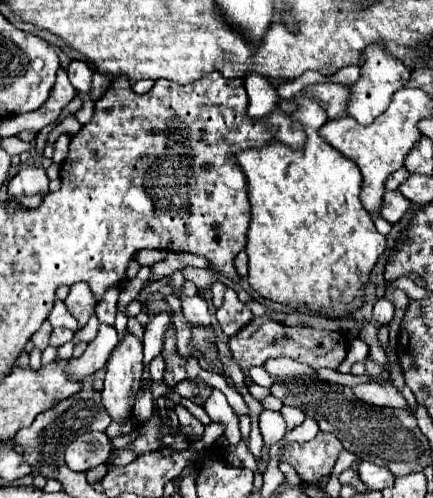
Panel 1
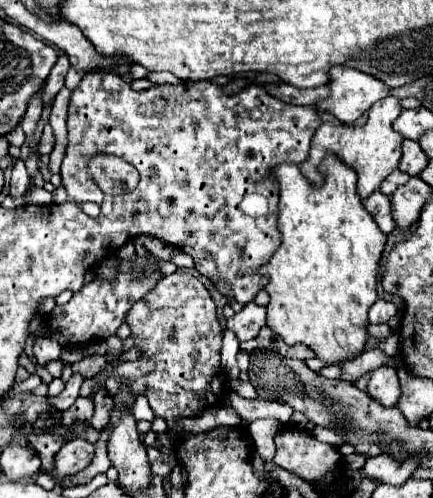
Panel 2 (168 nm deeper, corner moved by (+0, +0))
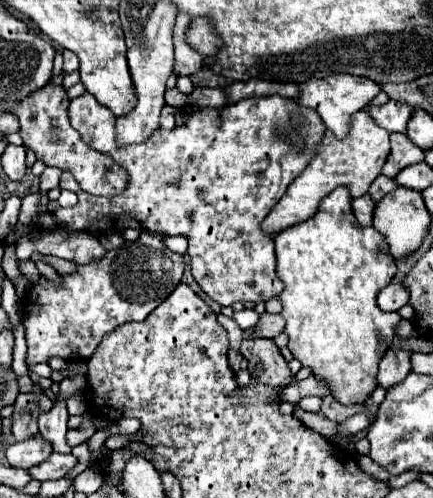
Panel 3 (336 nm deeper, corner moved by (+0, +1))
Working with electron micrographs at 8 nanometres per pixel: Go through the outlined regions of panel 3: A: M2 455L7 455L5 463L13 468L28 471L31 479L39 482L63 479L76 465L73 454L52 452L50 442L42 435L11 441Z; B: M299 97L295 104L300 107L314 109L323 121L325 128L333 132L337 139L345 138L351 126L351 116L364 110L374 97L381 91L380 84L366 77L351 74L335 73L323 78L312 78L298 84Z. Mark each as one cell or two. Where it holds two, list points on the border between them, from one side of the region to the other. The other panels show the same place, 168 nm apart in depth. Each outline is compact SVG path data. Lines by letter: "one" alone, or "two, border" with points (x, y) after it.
A: two, border (51, 451), (42, 462), (35, 464), (27, 470)
B: one

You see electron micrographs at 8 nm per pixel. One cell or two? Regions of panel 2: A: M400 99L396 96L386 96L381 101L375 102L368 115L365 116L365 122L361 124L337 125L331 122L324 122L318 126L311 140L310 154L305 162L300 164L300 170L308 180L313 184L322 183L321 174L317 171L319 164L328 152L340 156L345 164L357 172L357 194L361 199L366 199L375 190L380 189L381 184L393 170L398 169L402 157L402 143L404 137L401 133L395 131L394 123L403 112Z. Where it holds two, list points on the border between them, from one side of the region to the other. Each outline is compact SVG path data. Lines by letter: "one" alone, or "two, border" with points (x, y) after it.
A: one

